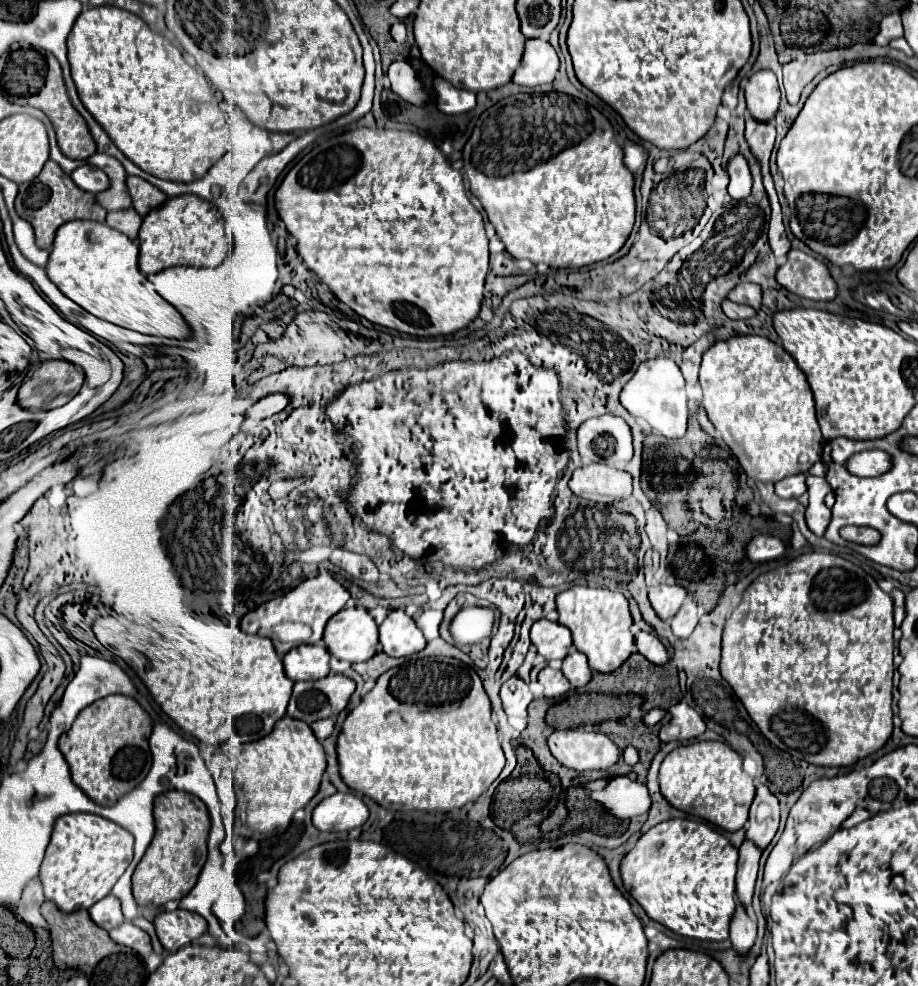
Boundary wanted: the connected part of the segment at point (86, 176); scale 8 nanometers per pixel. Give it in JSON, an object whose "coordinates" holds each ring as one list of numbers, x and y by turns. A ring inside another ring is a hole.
{"coordinates":[[85,164,85,166,79,166,77,170,73,170,71,172,71,180,81,190,91,192,91,194,99,194,99,192,105,192,109,188,107,174,101,168,95,168,91,164]]}

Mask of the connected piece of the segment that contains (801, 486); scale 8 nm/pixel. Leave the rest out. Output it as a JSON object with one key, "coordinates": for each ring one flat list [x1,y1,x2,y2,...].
{"coordinates":[[803,474,787,476,787,478,783,478,783,480,779,480,779,482,775,484,775,494,777,494,779,498,785,498,785,500,789,500,789,498,799,498,805,490,807,490,807,488,805,488,805,476,803,476]]}

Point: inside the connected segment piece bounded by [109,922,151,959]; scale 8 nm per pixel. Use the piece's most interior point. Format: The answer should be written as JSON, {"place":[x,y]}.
{"place":[127,934]}

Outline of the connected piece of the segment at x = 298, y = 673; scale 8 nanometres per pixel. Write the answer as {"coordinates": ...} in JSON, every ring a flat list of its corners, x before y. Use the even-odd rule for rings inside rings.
{"coordinates":[[323,640,315,644,301,644,285,654,285,674,293,682,325,678,329,674,329,658,331,656]]}

